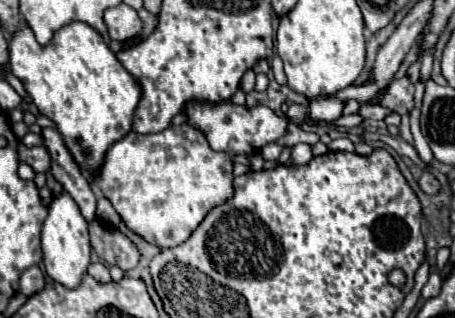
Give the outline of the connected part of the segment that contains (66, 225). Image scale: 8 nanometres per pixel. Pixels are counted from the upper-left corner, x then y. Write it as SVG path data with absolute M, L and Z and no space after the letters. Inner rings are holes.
M66 191L54 193L52 203L48 205L48 217L42 227L42 253L44 253L44 269L54 281L62 283L68 289L80 285L80 279L90 265L88 223L82 217L74 199Z

